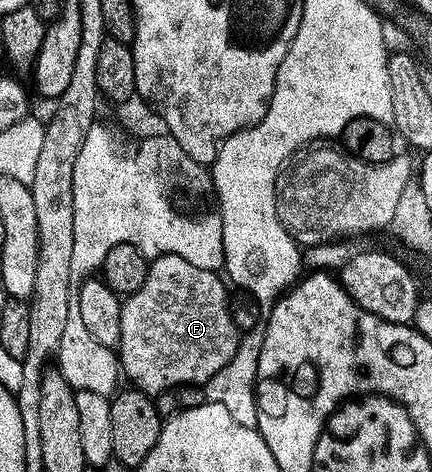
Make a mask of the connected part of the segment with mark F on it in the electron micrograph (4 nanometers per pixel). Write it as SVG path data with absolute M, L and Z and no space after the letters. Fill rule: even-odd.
M180 257L154 258L150 262L145 285L122 302L121 339L117 354L126 380L128 377L134 388L148 395L158 395L167 389L176 389L178 385L206 386L221 367L229 367L233 355L237 355L239 350L241 330L235 321L227 289L228 282L219 273L201 271L201 267L193 267L193 263Z

